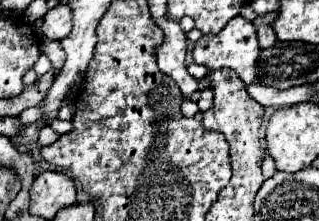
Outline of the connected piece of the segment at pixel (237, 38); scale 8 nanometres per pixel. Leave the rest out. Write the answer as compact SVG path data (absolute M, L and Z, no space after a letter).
M237 16L235 20L231 20L227 24L227 28L223 28L223 32L213 34L213 36L201 36L195 42L193 48L193 60L209 70L215 68L231 68L237 72L237 76L245 82L245 84L257 84L259 76L257 76L257 62L259 62L259 42L257 42L257 30L255 26L245 20L243 16Z

